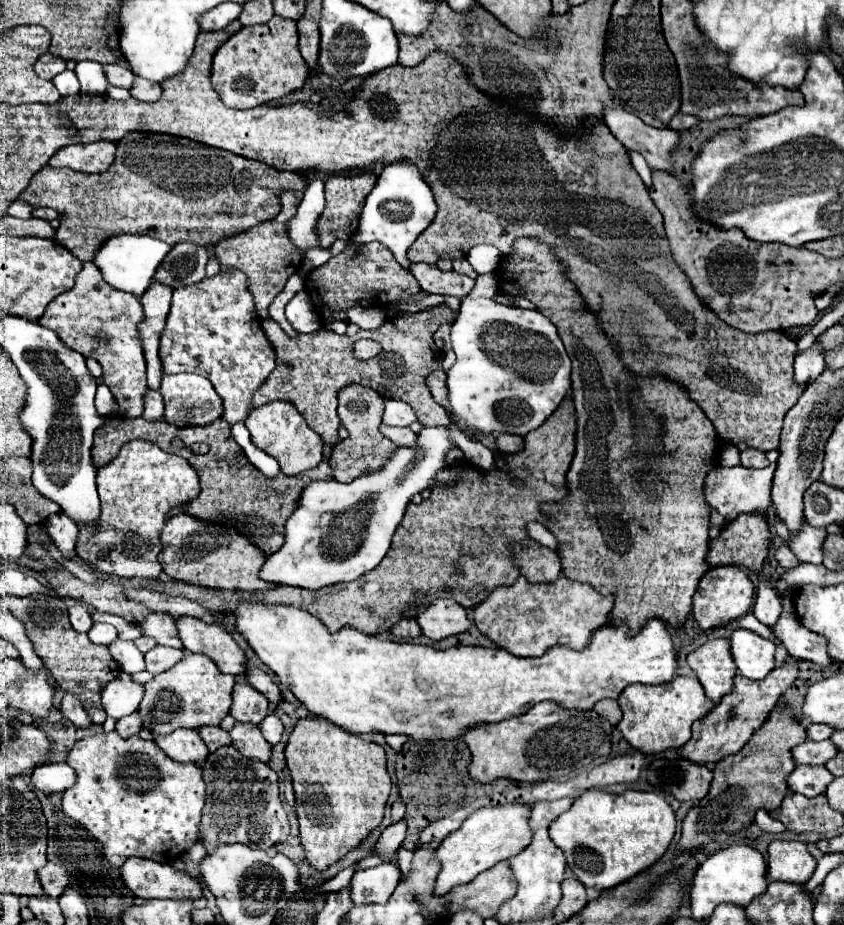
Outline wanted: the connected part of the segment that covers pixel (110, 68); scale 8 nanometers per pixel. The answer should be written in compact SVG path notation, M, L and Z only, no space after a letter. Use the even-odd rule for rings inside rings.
M104 64L104 74L110 84L120 86L120 88L130 88L134 80L134 74L128 68L122 68L118 64Z

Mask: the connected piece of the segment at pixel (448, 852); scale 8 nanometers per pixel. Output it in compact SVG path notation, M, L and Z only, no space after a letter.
M504 804L504 806L486 806L470 814L460 830L446 836L436 850L438 860L442 862L442 870L436 880L434 894L444 896L458 884L472 882L480 872L492 868L500 860L508 860L524 850L524 846L532 840L530 820L530 806L526 804Z

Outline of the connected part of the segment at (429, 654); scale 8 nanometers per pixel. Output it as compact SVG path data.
M240 604L234 612L234 620L238 632L248 640L258 658L280 678L280 684L316 716L352 734L406 734L418 742L456 740L468 728L520 716L544 700L552 700L568 710L592 710L602 698L616 700L630 684L664 684L670 682L676 672L672 636L662 620L650 620L636 636L630 636L626 626L602 626L584 650L576 652L566 646L552 646L540 658L516 658L502 648L458 646L434 650L430 646L390 642L384 636L368 636L354 628L332 634L312 614L292 606Z

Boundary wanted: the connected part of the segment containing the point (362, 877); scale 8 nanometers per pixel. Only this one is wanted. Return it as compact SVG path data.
M384 862L380 866L360 870L352 876L350 898L354 906L362 904L386 904L396 890L402 874L398 864Z

